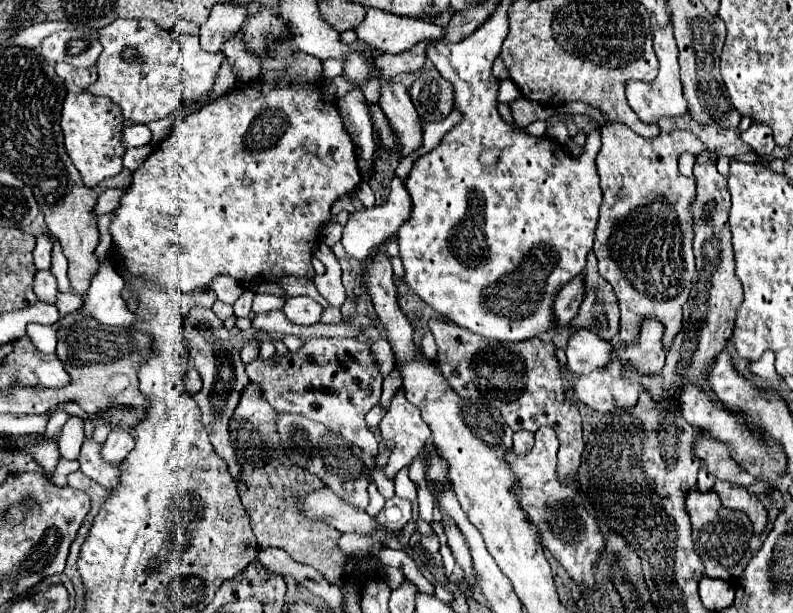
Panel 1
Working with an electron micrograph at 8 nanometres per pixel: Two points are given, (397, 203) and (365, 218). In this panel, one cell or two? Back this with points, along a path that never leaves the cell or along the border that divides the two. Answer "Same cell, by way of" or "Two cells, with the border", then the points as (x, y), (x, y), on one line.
Same cell, by way of (399, 206), (372, 214)

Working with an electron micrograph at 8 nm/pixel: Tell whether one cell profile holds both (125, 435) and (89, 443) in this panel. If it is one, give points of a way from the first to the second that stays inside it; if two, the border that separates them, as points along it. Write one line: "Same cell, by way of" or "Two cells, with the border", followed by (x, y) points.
Two cells, with the border (103, 444), (103, 449), (101, 452), (103, 458), (105, 460), (108, 460), (110, 463), (122, 463)

